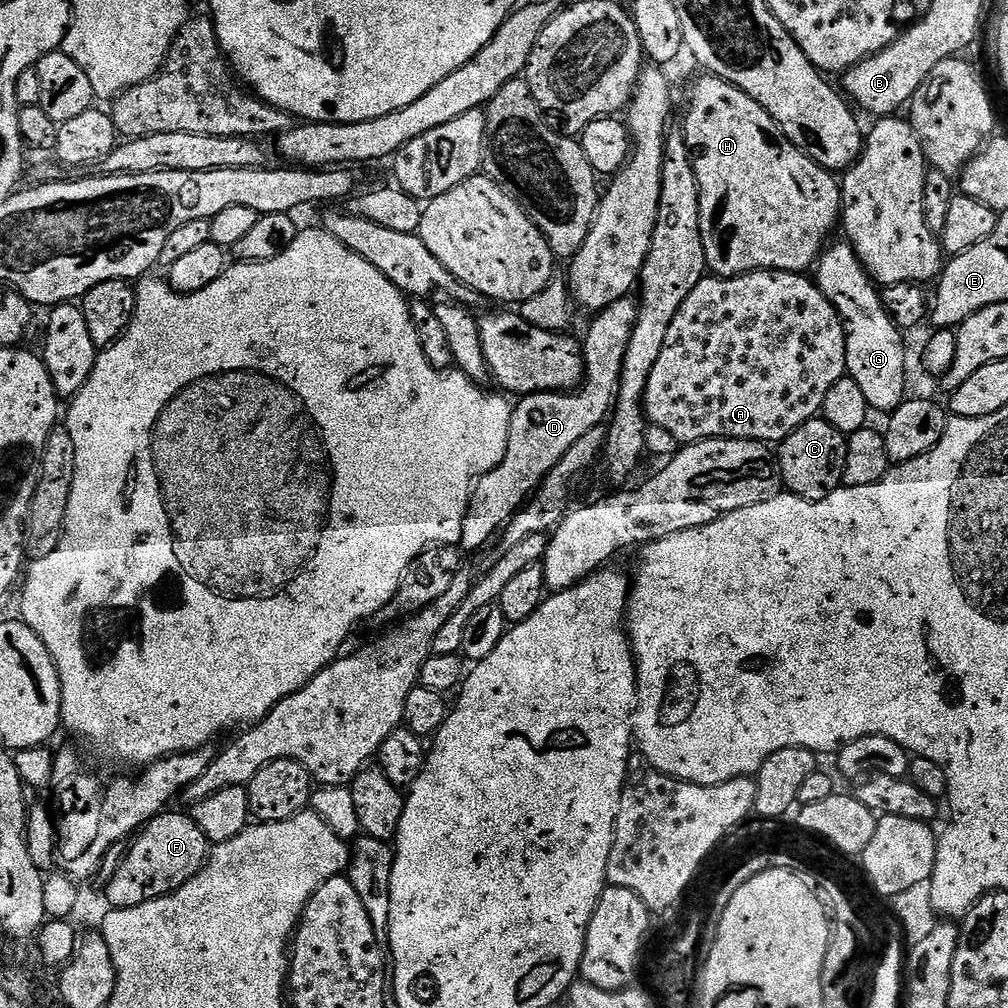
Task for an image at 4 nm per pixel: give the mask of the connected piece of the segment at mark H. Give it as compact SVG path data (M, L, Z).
M700 74L692 84L692 93L688 96L688 113L684 116L684 129L682 135L693 153L700 152L700 157L695 157L696 184L700 188L700 229L702 230L702 246L706 250L707 271L713 276L745 276L747 272L799 272L807 273L819 261L826 245L833 239L832 231L837 231L842 220L842 201L840 198L841 181L818 162L814 162L798 146L786 138L786 134L762 110L750 94L738 90L730 82L711 74Z

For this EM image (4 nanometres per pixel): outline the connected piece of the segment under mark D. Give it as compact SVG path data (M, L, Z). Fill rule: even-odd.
M629 294L618 298L610 306L606 306L601 312L591 317L592 325L588 333L582 336L584 350L584 368L586 379L579 390L567 392L531 392L523 397L512 409L512 421L510 422L510 434L506 454L494 470L487 472L482 479L476 481L472 489L472 500L468 503L468 517L464 519L462 526L462 538L459 547L468 552L476 552L488 539L495 537L503 529L504 525L524 507L529 497L540 487L544 478L554 470L559 460L570 446L586 434L588 430L605 423L609 419L616 403L616 391L620 385L622 374L622 362L626 358L626 350L630 346L630 334L634 334L634 326L640 317L640 306L635 295Z

